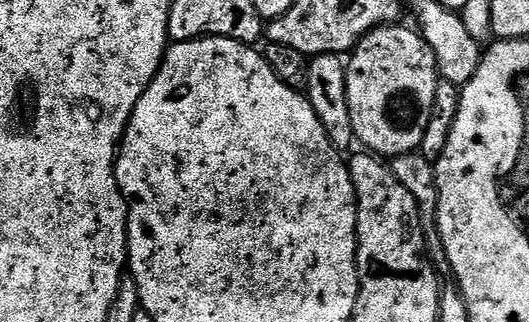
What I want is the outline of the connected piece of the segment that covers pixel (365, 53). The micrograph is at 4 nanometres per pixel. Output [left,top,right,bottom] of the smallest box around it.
[347,26,439,158]

